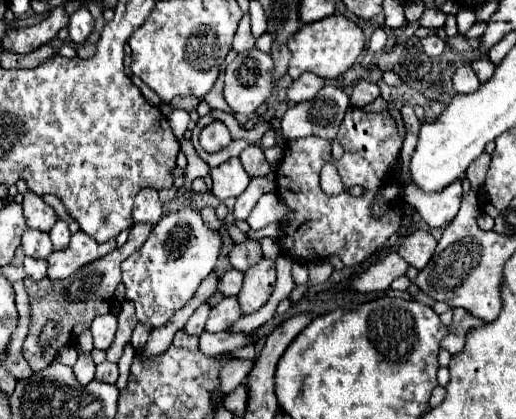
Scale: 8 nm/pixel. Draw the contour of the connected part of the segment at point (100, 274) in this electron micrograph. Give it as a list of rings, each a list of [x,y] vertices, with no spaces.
[[[143,224],[131,226],[129,240],[121,248],[115,248],[105,258],[99,258],[99,260],[83,266],[81,270],[77,270],[73,276],[69,276],[65,280],[43,278],[39,282],[33,282],[31,278],[25,278],[25,290],[29,294],[29,304],[31,304],[31,318],[29,318],[29,334],[23,344],[23,358],[31,366],[33,374],[37,374],[47,364],[51,364],[51,350],[47,348],[45,352],[41,352],[39,340],[37,340],[39,330],[45,326],[45,322],[47,320],[61,320],[63,314],[71,314],[71,338],[75,338],[83,332],[83,324],[85,324],[85,328],[89,328],[89,324],[95,316],[111,312],[113,292],[115,292],[117,284],[121,282],[121,262],[125,258],[129,258],[135,250],[139,250],[139,246],[143,246],[149,232],[151,232],[151,226],[143,226]]]

